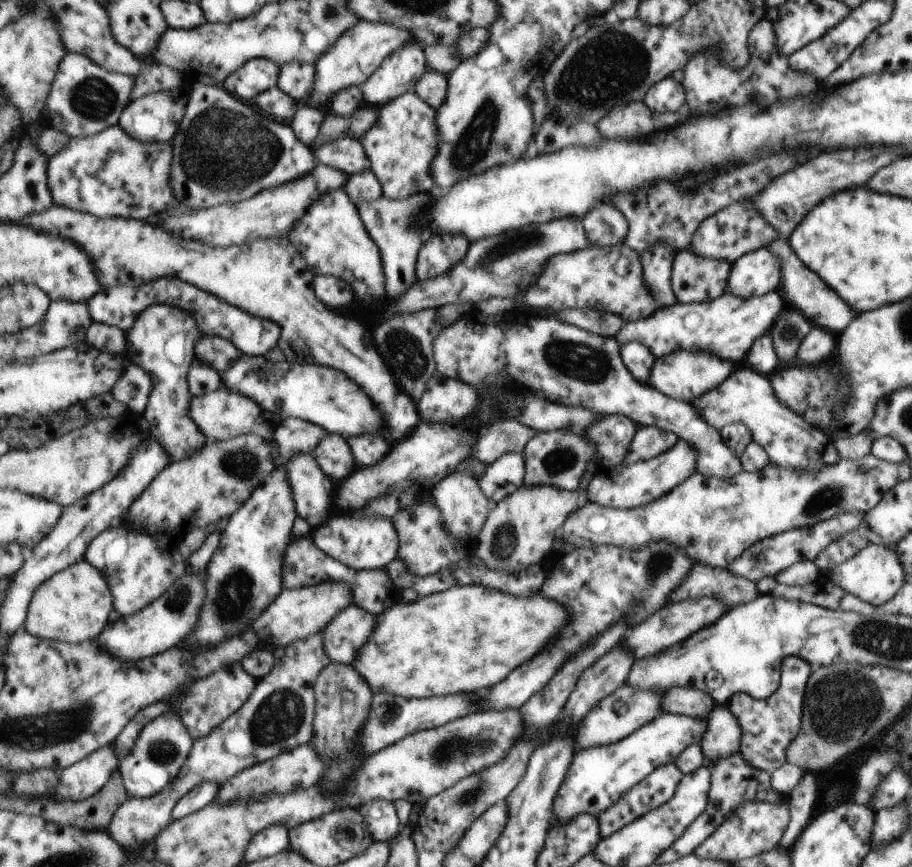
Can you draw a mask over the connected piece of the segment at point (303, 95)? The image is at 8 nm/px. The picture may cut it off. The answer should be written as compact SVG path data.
M291 62L281 67L278 87L298 103L302 103L312 98L316 78L315 65Z

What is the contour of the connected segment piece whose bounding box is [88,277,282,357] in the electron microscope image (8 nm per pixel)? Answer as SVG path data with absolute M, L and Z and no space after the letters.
M172 277L161 278L159 281L137 288L131 286L106 287L88 302L95 322L111 327L117 326L126 334L135 327L141 312L153 305L168 305L172 308L181 307L183 311L189 311L197 319L198 330L201 331L202 335L221 336L233 342L241 354L251 357L265 357L267 352L278 347L282 338L282 327L278 326L277 323L248 314L216 295Z

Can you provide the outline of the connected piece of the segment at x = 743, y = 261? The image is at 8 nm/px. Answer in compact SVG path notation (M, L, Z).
M765 247L745 254L731 264L726 281L726 291L730 294L747 299L778 290L778 259Z

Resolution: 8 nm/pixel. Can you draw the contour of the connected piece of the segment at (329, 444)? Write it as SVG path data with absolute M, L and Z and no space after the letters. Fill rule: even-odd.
M330 434L315 448L317 462L335 482L343 482L351 476L353 468L357 468L351 446L341 436Z

